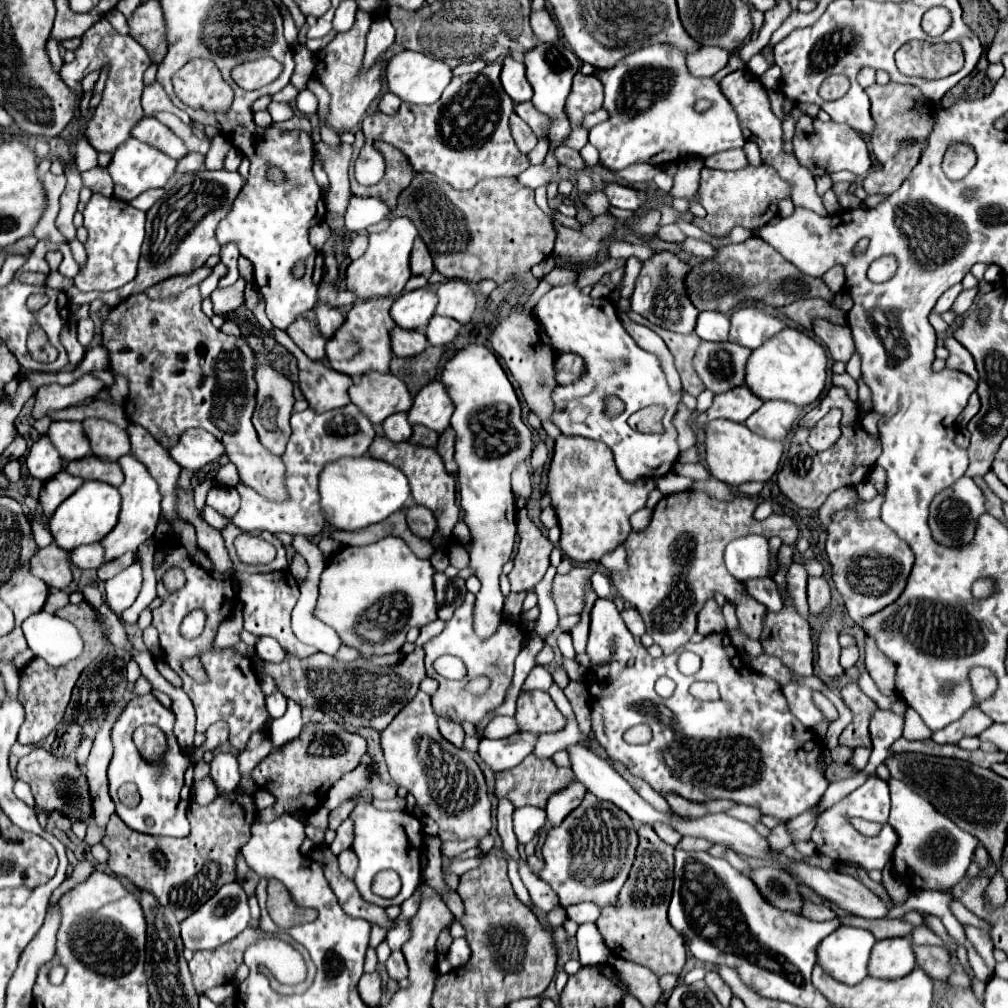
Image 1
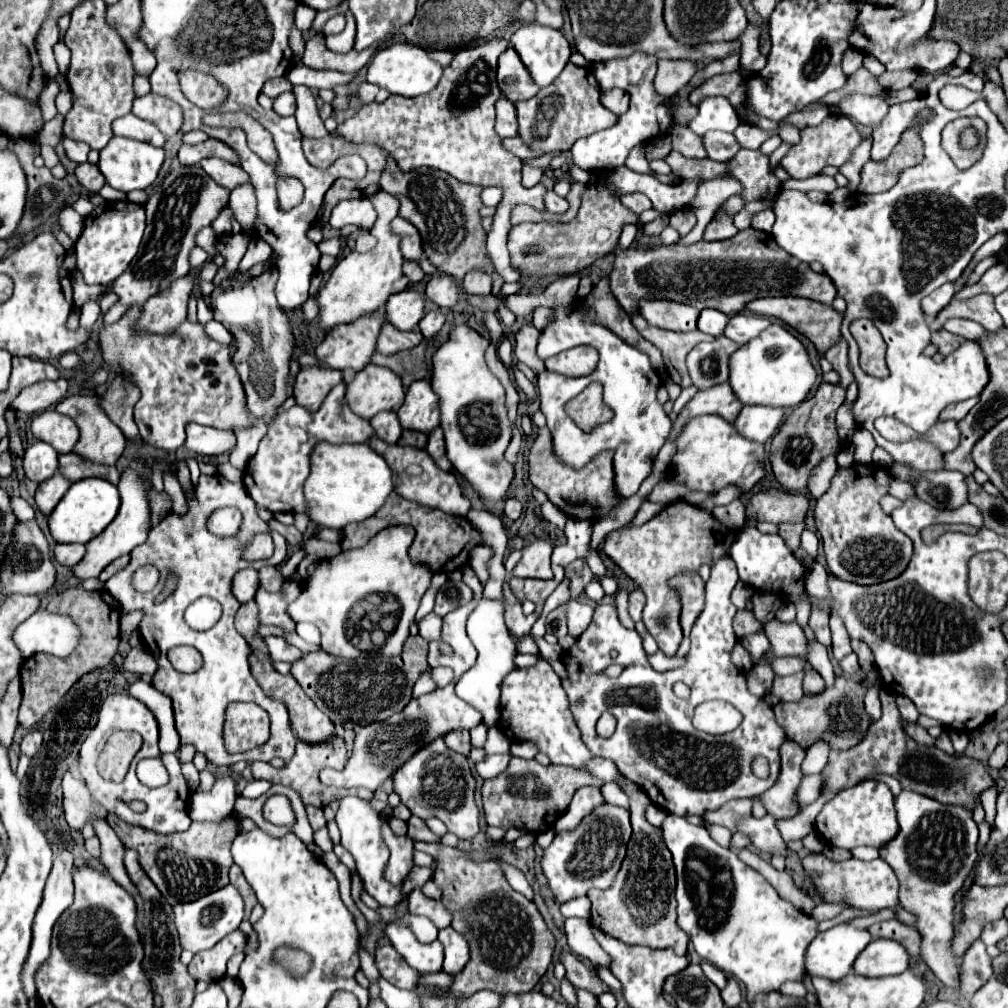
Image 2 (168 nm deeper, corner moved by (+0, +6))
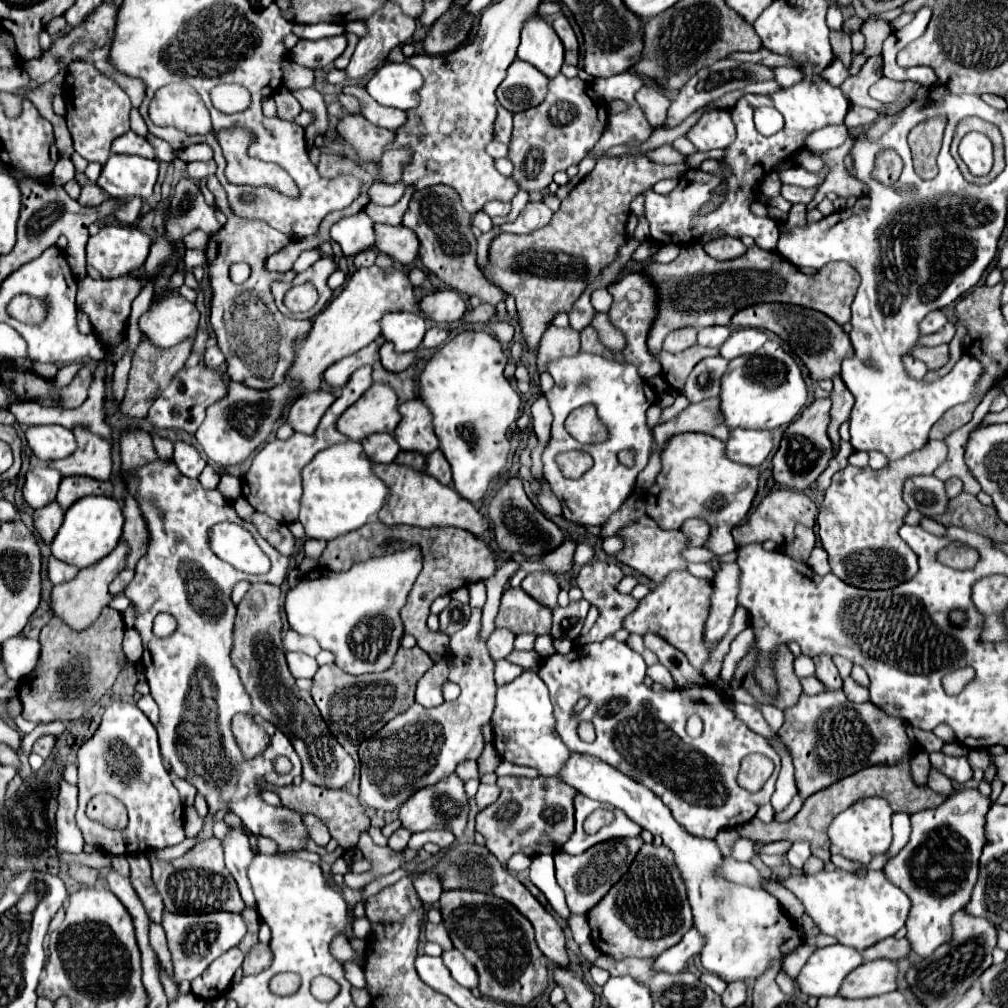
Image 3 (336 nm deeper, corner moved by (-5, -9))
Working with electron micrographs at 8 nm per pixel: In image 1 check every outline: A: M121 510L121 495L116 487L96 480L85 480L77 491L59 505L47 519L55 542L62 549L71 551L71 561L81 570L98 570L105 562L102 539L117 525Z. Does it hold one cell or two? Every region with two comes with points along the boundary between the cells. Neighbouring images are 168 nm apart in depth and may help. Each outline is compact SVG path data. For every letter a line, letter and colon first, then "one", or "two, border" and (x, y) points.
A: two, border (100, 542), (90, 542), (77, 546), (71, 552)

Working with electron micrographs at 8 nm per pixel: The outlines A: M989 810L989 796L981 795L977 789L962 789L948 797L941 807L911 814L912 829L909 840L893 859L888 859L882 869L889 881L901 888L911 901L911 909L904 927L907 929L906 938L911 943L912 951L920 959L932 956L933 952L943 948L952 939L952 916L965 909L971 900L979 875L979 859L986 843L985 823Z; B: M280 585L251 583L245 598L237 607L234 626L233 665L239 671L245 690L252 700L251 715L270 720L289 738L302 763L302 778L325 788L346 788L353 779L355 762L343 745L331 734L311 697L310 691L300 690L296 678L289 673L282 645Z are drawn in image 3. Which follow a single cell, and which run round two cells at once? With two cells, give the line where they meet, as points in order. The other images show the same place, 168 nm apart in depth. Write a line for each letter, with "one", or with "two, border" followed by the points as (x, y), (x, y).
A: one
B: one

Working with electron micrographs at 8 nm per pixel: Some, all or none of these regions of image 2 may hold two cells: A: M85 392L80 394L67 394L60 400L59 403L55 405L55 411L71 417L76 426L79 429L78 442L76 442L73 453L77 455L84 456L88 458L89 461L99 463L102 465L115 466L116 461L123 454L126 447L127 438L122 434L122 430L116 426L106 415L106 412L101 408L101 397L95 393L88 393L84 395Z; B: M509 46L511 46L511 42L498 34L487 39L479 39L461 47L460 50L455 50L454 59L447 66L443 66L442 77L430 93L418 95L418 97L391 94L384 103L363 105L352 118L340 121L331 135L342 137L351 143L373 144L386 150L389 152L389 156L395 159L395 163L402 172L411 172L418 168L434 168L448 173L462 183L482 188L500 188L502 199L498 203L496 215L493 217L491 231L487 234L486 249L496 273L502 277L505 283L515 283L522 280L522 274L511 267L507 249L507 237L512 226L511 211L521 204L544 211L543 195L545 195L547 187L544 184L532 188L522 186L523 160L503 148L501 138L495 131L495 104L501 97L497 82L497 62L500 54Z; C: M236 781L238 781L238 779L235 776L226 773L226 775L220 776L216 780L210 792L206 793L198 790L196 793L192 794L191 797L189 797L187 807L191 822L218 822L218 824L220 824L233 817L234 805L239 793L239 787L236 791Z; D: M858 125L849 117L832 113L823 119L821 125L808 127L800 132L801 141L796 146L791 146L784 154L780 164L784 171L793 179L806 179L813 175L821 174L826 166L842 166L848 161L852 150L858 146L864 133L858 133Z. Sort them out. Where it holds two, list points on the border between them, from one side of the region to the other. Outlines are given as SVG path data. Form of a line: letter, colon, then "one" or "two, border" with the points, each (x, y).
A: one
B: one
C: one
D: one

